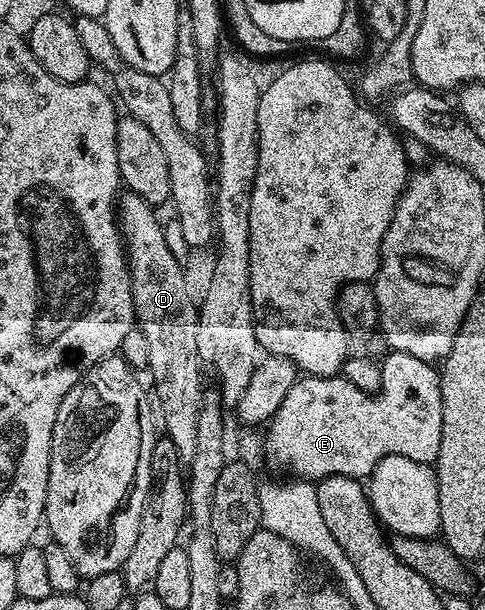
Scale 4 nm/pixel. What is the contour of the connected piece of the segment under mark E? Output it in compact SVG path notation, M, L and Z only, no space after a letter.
M391 351L390 357L386 361L381 361L382 369L382 388L373 394L360 390L352 381L339 374L336 376L308 376L303 375L298 378L288 394L285 395L283 402L280 403L279 409L268 421L270 433L264 436L264 452L278 468L290 472L291 477L317 482L325 476L352 476L355 478L368 478L374 472L374 467L384 458L389 456L403 456L412 458L412 462L433 465L440 454L440 434L442 433L442 395L440 394L440 372L437 367L429 360L412 358L412 354Z

